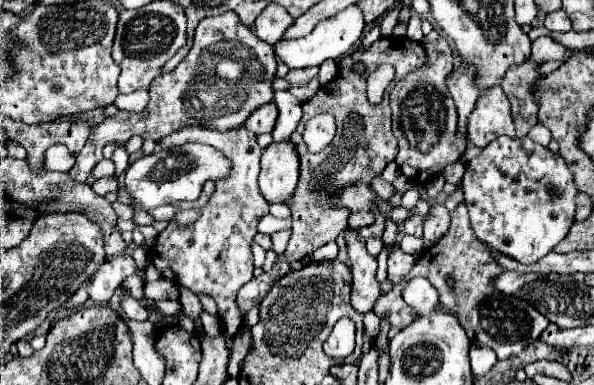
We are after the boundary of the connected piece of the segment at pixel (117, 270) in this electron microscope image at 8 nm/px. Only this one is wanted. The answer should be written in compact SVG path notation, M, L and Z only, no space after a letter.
M123 253L119 257L111 257L107 259L99 271L95 271L95 275L89 279L87 285L87 293L89 299L93 303L107 303L113 295L113 291L129 277L135 273L135 261L131 255Z

